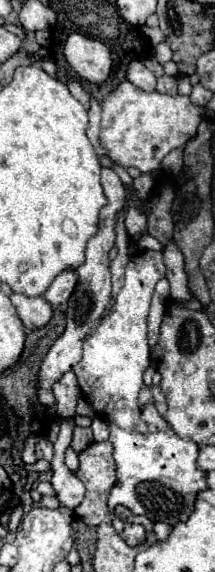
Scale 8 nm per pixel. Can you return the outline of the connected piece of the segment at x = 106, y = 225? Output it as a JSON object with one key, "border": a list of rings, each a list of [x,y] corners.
{"border":[[[104,166],[102,168],[102,188],[104,188],[104,194],[108,198],[108,204],[100,210],[98,232],[96,232],[96,236],[90,238],[90,242],[86,246],[86,260],[76,270],[78,272],[78,286],[68,300],[66,328],[64,328],[62,336],[56,338],[56,342],[50,346],[48,354],[44,356],[44,360],[40,364],[40,372],[36,376],[38,400],[46,408],[48,416],[52,416],[52,418],[56,418],[56,398],[52,394],[52,386],[82,360],[82,342],[96,328],[96,324],[100,322],[100,316],[104,316],[104,310],[106,310],[108,300],[110,300],[112,282],[110,282],[110,268],[108,268],[108,264],[110,264],[108,252],[114,246],[114,238],[116,238],[116,232],[114,232],[116,212],[120,212],[124,208],[124,184],[120,182],[120,178],[116,176],[116,172],[112,168]]]}

